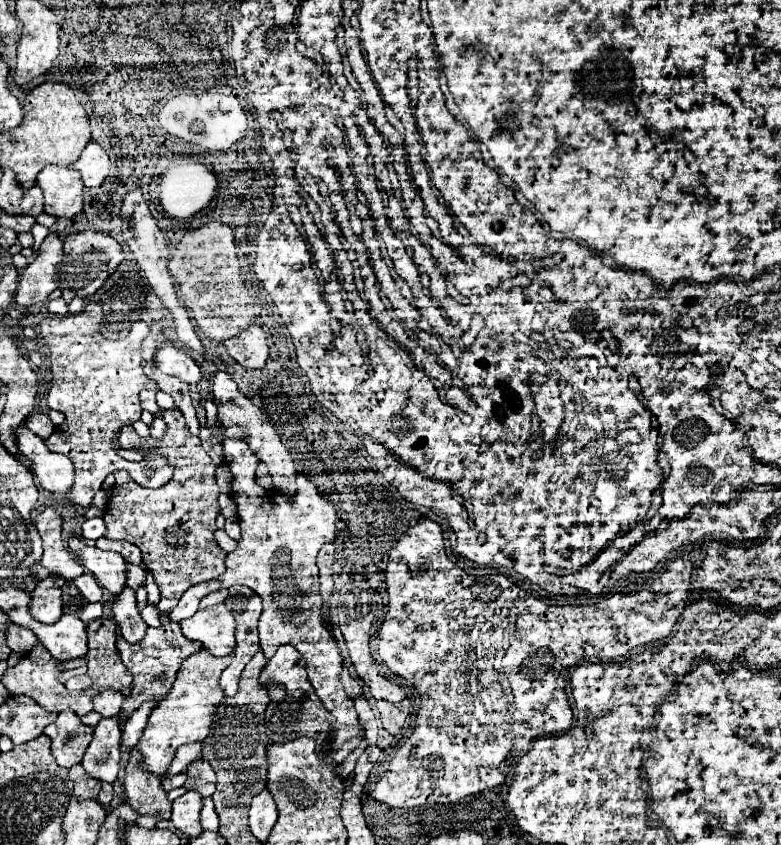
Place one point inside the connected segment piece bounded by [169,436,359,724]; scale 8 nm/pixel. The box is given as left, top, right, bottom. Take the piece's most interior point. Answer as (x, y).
(275, 556)

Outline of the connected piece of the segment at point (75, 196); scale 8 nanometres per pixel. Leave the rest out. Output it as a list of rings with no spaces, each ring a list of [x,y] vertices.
[[[45,166],[37,176],[45,196],[45,212],[55,218],[73,218],[83,206],[83,182],[71,168]]]

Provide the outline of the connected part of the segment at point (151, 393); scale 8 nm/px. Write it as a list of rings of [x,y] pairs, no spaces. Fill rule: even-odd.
[[[143,390],[141,392],[141,406],[145,410],[149,410],[151,414],[157,414],[159,412],[159,406],[155,402],[155,390]]]

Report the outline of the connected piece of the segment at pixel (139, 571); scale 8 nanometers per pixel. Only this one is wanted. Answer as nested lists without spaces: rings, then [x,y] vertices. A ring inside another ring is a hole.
[[[127,564],[127,583],[126,585],[134,590],[145,584],[145,572],[141,566]]]

